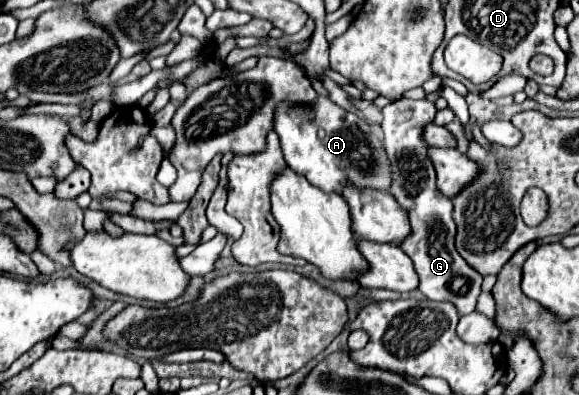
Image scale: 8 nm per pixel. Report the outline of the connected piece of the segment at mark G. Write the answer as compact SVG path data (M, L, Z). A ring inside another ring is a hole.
M401 99L383 107L383 143L391 163L395 165L395 185L391 185L391 195L397 197L399 205L409 211L411 227L415 229L415 233L411 233L401 247L415 261L415 269L419 273L419 291L431 301L449 301L455 305L459 315L467 315L475 311L483 277L455 249L455 223L451 219L453 205L449 197L439 193L433 165L427 161L427 145L419 137L423 125L431 123L435 113L437 107L429 99Z

